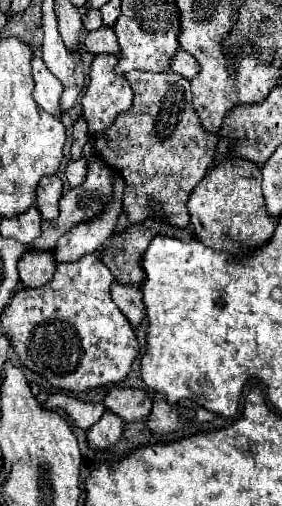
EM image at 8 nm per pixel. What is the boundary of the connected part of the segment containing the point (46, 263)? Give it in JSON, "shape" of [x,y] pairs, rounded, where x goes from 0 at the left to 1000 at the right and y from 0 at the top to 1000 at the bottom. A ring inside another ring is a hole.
{"shape":[[[142,496],[135,500],[85,500],[64,520],[71,555],[85,559],[85,567],[163,563],[191,543],[199,524],[206,520],[199,520],[184,496],[156,496],[149,504],[142,504]]]}

